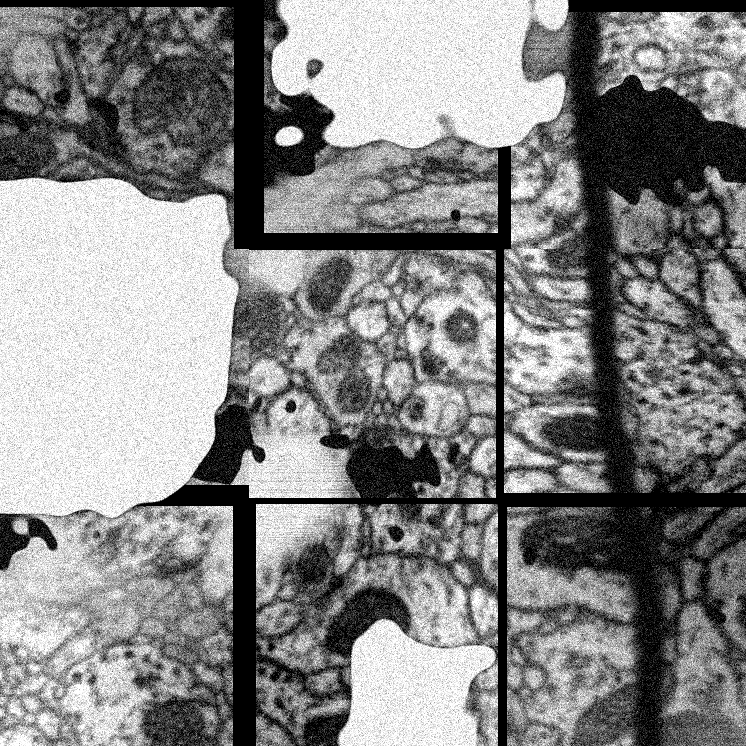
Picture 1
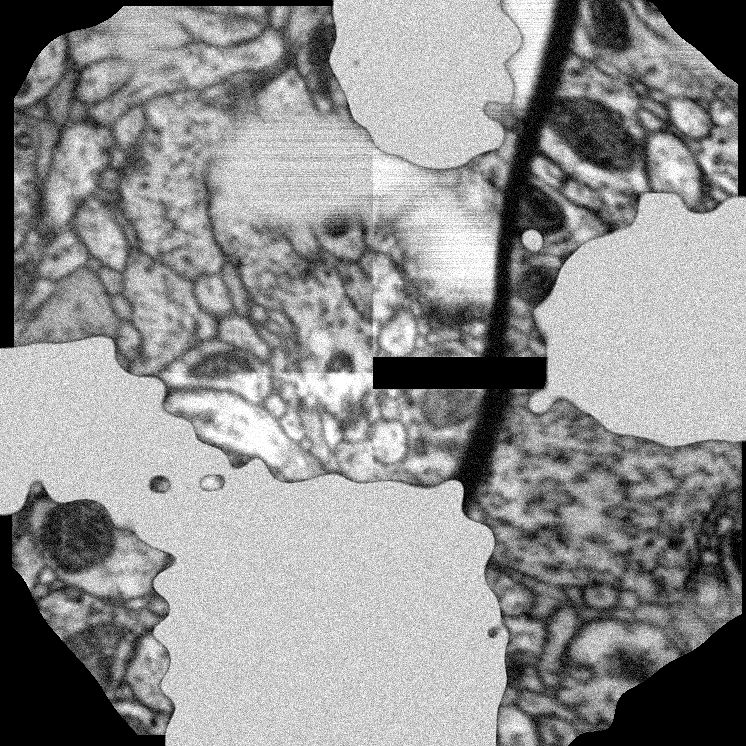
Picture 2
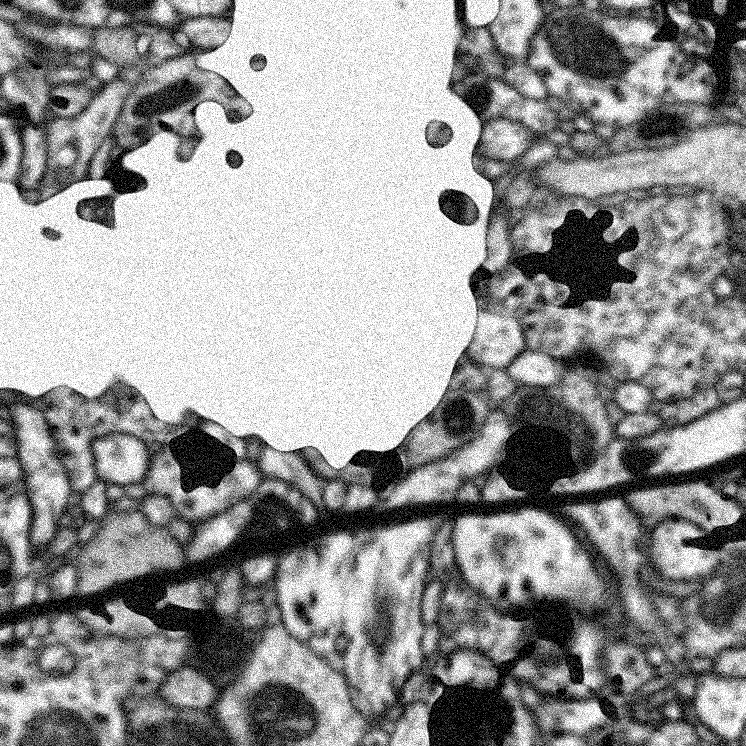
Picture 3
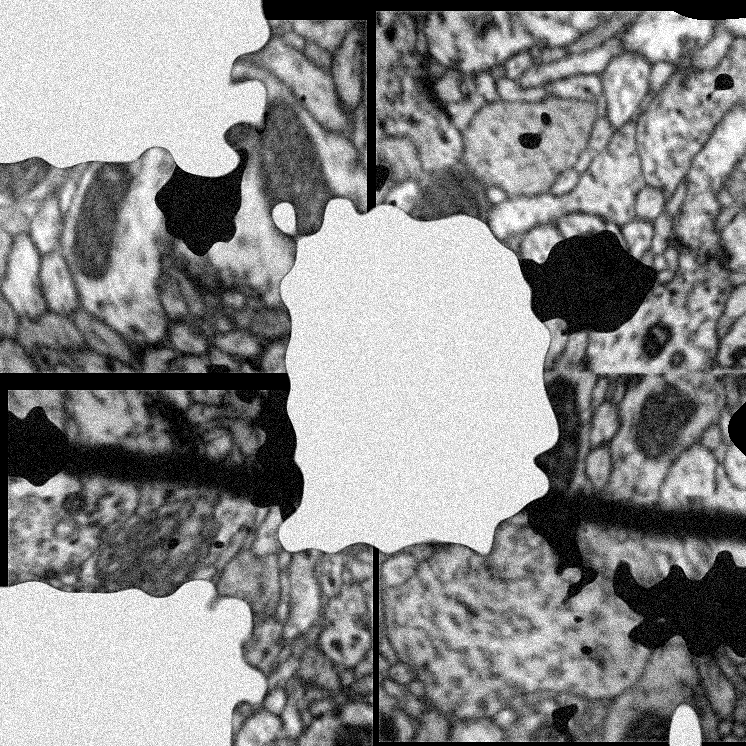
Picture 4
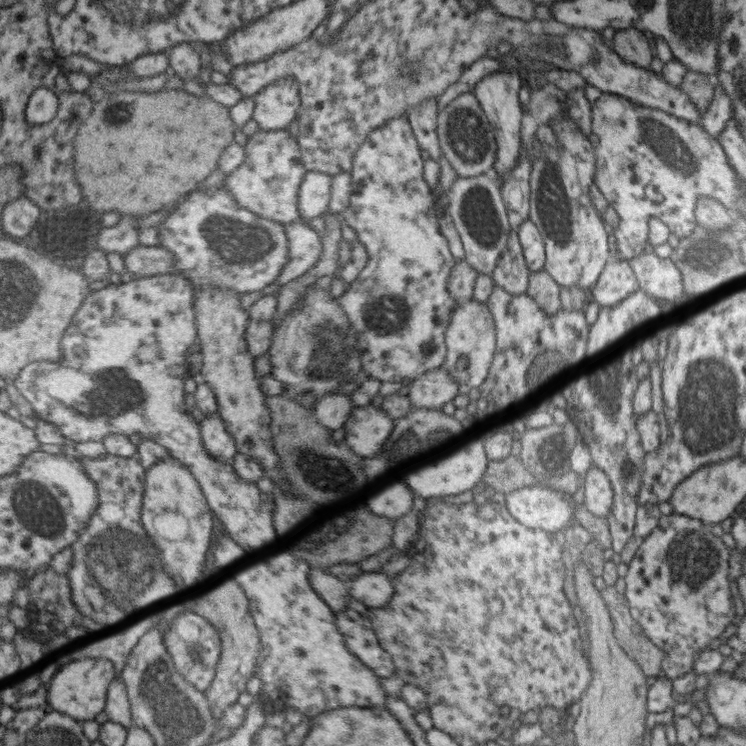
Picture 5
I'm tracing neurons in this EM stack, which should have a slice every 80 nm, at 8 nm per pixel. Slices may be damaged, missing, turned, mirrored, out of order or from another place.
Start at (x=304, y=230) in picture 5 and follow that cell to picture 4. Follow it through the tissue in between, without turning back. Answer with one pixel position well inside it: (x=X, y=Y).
(x=638, y=237)

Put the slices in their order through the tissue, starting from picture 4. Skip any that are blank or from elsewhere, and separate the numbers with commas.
4, 2, 1, 5, 3

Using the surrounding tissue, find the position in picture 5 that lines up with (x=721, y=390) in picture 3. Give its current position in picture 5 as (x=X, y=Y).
(x=400, y=685)

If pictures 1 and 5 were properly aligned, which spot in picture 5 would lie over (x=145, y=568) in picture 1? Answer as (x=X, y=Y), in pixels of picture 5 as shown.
(x=562, y=584)

